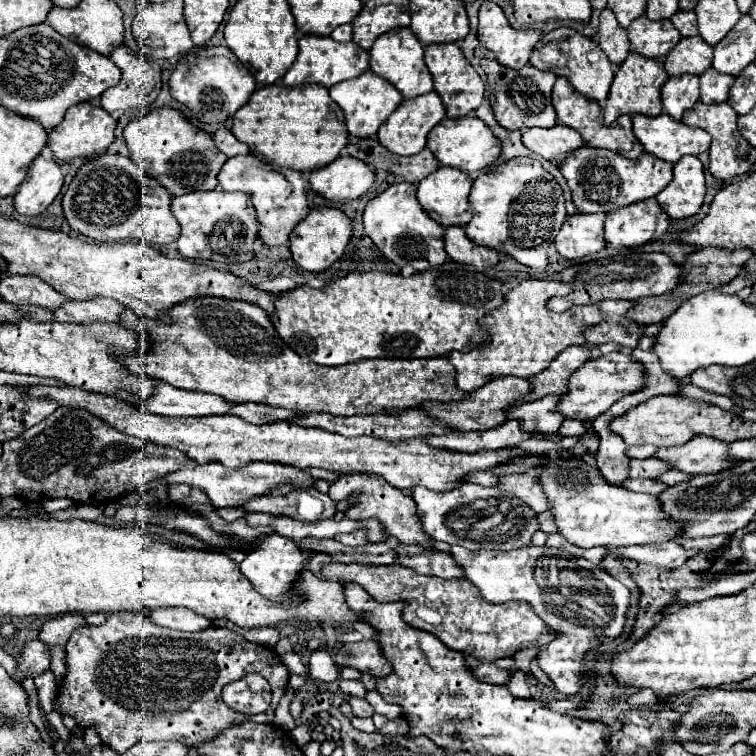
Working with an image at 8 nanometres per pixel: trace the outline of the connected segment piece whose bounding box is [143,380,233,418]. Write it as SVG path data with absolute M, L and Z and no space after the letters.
M153 380L155 394L143 406L159 416L223 416L229 414L231 402L223 400L215 394L205 392L183 392L179 388L171 388L171 384L163 384Z

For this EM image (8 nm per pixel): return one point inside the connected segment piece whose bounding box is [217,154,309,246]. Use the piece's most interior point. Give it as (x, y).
(280, 201)

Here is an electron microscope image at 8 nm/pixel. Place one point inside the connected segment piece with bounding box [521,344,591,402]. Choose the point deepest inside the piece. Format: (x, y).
(553, 380)

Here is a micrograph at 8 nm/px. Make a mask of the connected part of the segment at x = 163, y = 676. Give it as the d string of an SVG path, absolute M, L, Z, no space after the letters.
M115 612L101 626L79 626L71 632L65 646L65 676L55 696L55 712L77 720L79 728L95 728L101 742L115 752L125 752L137 742L153 740L177 740L185 746L207 742L231 724L239 724L245 716L229 710L221 700L221 688L233 680L243 678L249 672L257 672L271 684L271 706L261 714L259 722L271 722L279 698L285 694L289 682L289 670L277 660L277 656L259 644L253 644L227 628L209 626L201 632L177 632L153 624L149 614L143 612Z

